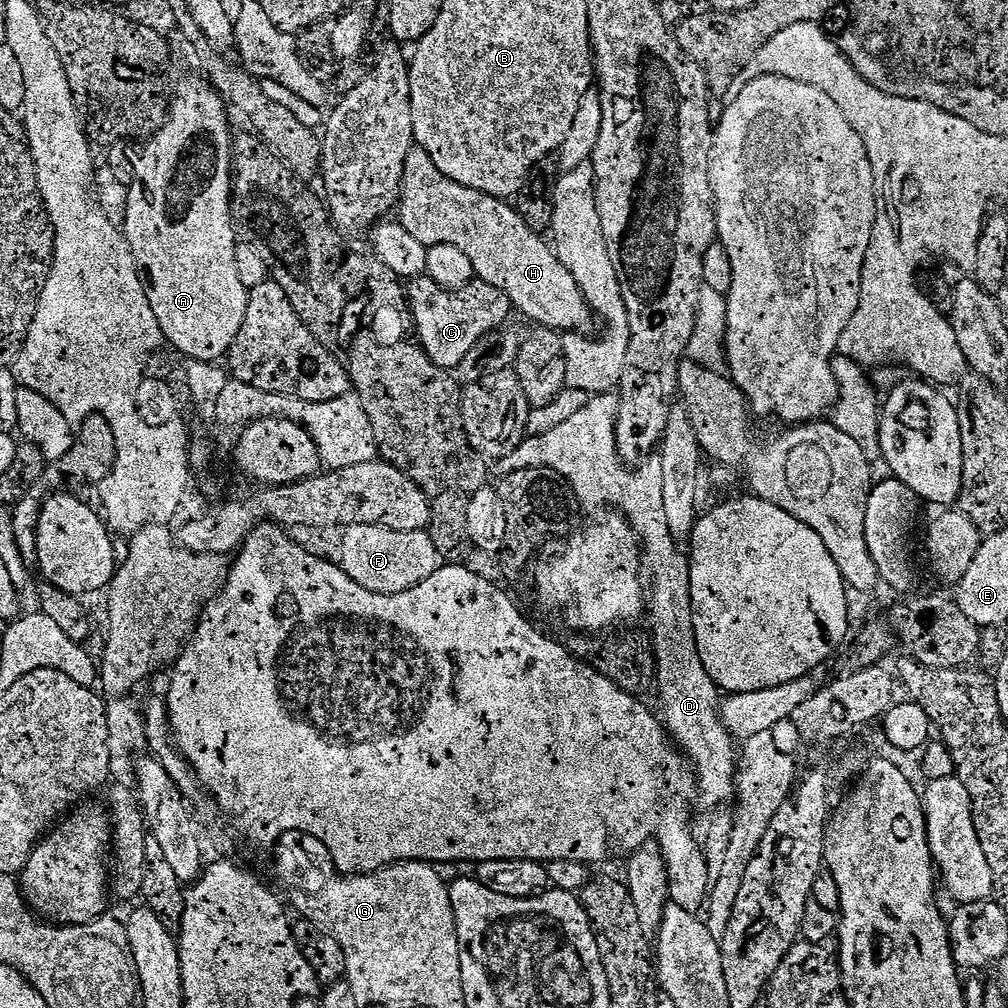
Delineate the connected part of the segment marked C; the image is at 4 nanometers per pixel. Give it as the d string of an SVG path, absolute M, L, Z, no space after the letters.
M426 274L411 281L408 297L412 311L418 313L414 323L424 330L424 340L426 340L428 348L430 350L434 348L434 352L438 352L438 354L434 354L434 358L438 362L454 364L460 360L460 354L468 352L478 338L490 335L505 325L503 322L510 310L512 311L512 303L507 295L496 288L478 282L471 287L472 294L460 296L456 300L451 295L440 296L440 294L436 294L434 308L432 308L432 294L434 294L432 286L434 283L435 280Z

